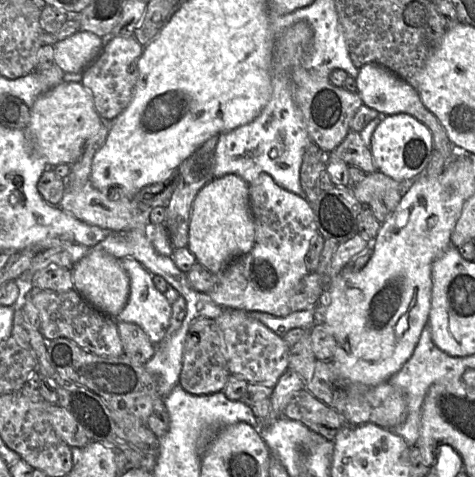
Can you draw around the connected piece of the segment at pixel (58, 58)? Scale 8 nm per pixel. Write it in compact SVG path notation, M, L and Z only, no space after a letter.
M78 31L53 46L54 62L64 73L83 73L100 54L105 41L92 32Z

